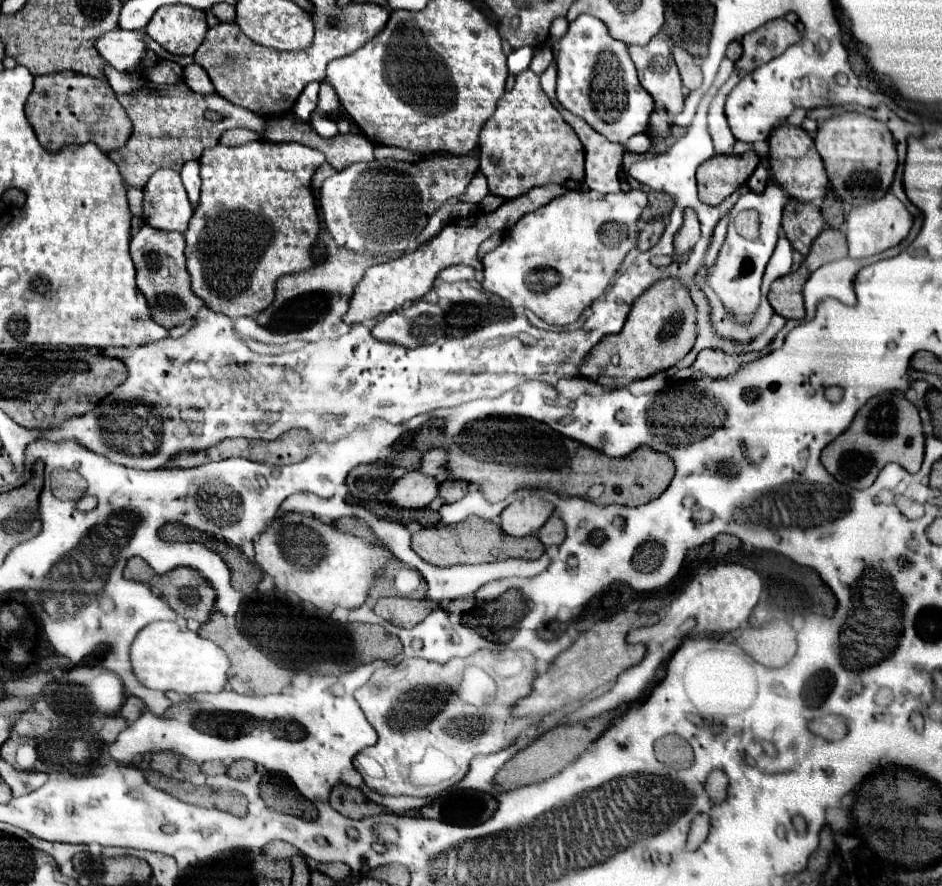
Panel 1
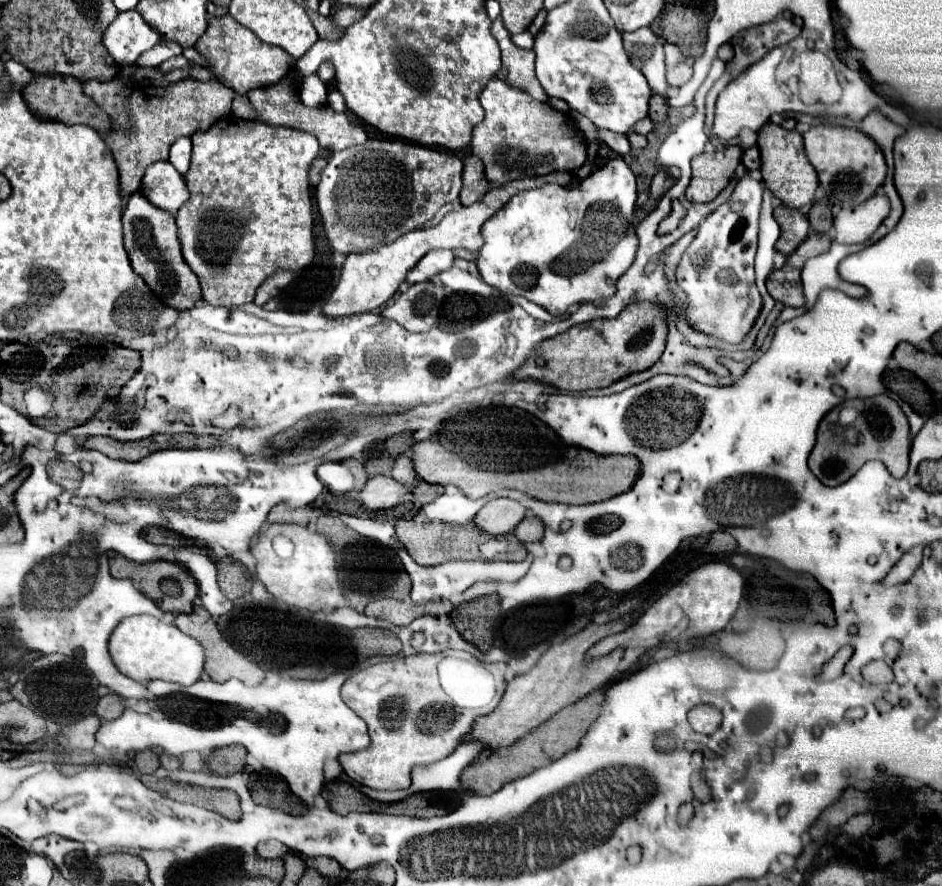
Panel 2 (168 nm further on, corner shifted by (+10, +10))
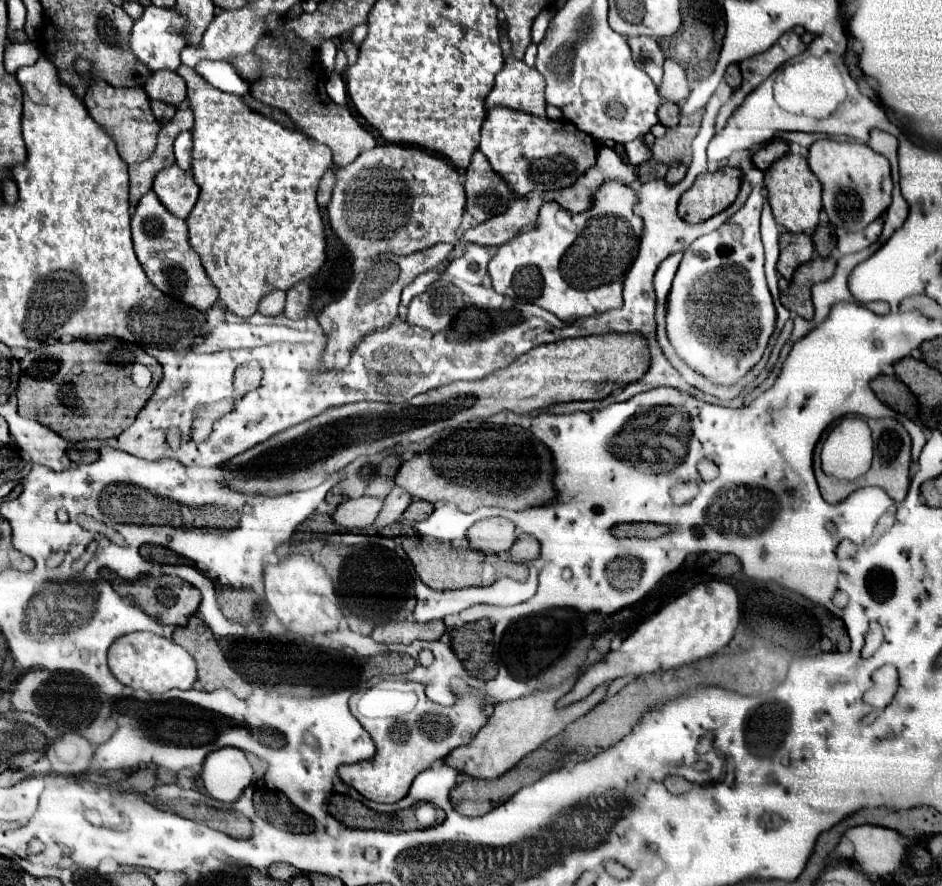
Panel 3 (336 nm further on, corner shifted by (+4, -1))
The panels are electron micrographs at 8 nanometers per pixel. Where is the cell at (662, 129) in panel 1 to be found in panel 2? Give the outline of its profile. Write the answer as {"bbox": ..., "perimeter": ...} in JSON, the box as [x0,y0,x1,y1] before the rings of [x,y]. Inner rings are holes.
{"bbox":[650,95,668,123],"perimeter":[[[652,95],[650,99],[650,119],[654,123],[662,123],[668,115],[668,105],[666,105],[666,99],[662,95]]]}

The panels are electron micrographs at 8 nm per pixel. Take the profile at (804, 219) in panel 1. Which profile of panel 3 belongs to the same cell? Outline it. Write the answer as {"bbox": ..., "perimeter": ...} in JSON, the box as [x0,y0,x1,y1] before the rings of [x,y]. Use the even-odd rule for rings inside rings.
{"bbox":[776,232,814,280],"perimeter":[[[786,232],[780,236],[780,250],[782,252],[780,252],[780,260],[776,268],[786,280],[790,280],[794,270],[812,258],[814,244],[808,234]]]}

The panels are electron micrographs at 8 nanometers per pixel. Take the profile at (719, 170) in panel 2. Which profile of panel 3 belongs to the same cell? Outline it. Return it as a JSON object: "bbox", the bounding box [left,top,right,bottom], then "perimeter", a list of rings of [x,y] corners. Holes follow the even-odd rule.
{"bbox":[678,166,742,224],"perimeter":[[[730,166],[716,172],[700,174],[692,188],[688,188],[680,196],[678,216],[690,224],[698,224],[716,216],[736,200],[740,192],[740,182],[742,172]]]}

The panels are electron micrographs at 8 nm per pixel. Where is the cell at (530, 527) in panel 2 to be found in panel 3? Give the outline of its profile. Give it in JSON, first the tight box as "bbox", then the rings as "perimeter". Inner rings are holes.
{"bbox":[510,536,540,562],"perimeter":[[[520,536],[514,546],[510,548],[510,560],[512,562],[528,562],[528,560],[534,560],[540,556],[540,544],[536,542],[536,538],[532,536]]]}

